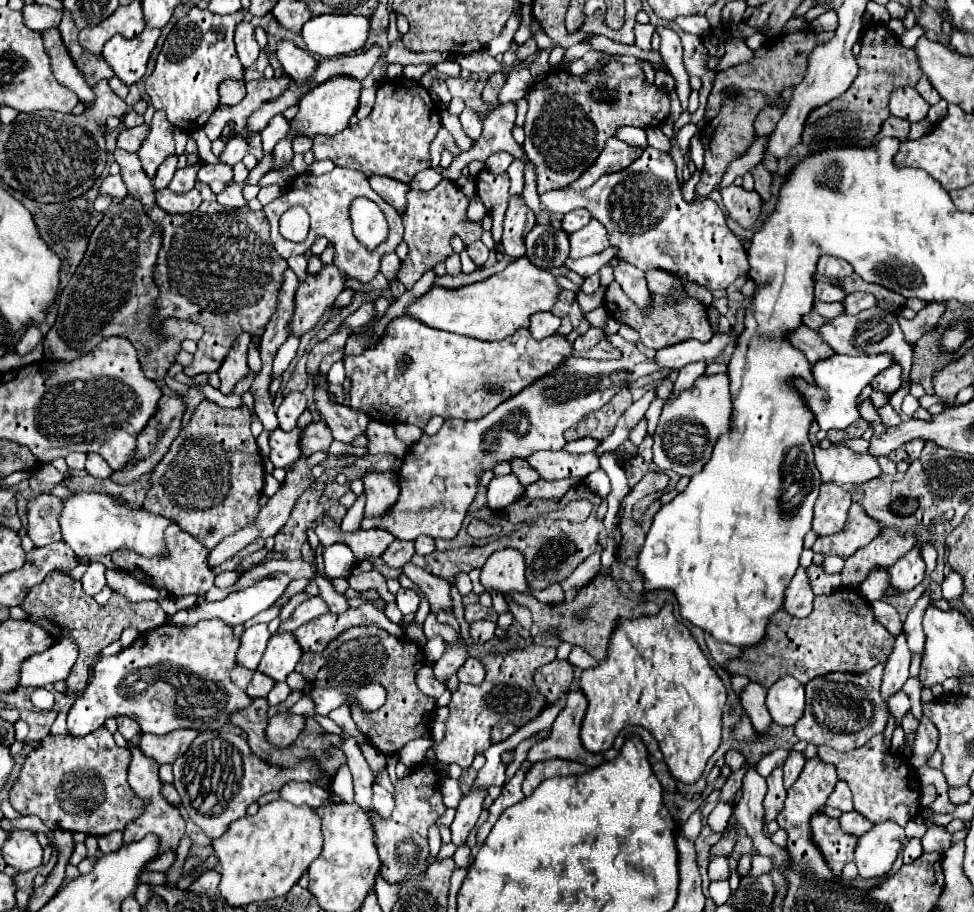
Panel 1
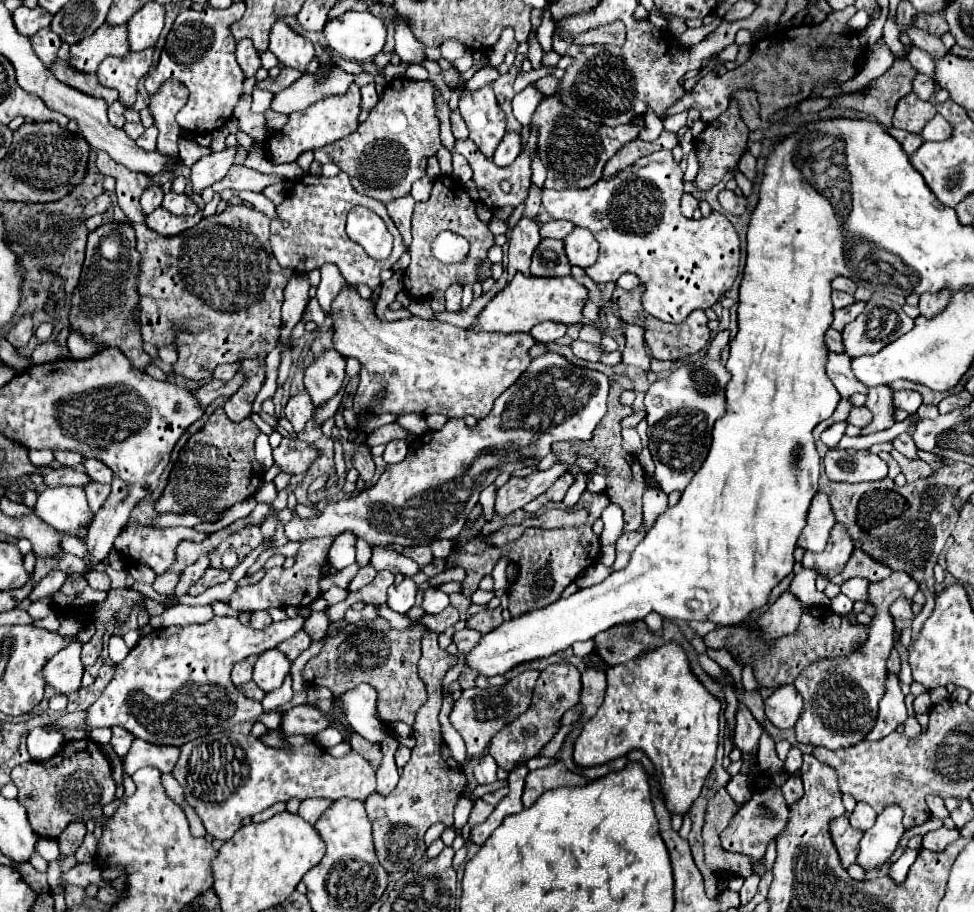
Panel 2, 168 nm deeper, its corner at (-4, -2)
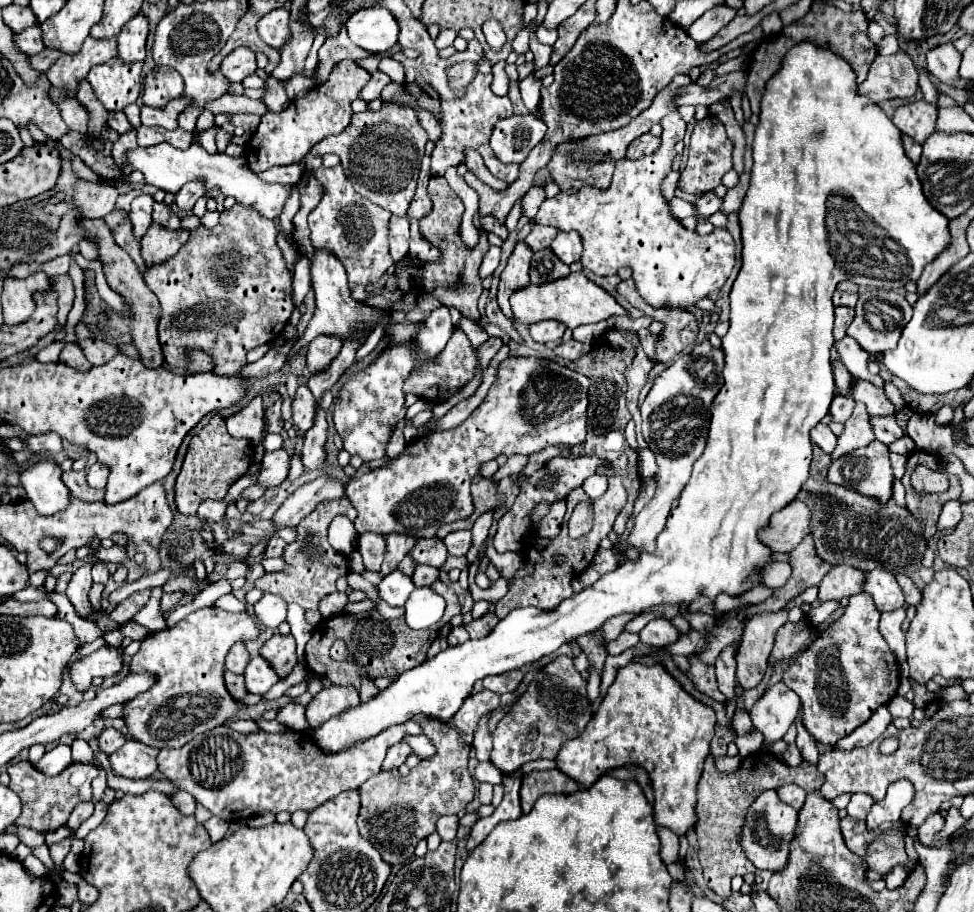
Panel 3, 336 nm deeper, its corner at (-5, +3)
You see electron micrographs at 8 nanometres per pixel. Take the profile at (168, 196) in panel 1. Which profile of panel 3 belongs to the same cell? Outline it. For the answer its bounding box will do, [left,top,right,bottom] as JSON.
[142,223,190,265]

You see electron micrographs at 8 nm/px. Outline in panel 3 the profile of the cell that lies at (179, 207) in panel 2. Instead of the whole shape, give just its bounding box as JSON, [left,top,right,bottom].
[152,201,182,229]

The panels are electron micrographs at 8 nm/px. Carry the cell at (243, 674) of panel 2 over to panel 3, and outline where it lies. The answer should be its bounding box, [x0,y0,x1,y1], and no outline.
[226,645,250,675]

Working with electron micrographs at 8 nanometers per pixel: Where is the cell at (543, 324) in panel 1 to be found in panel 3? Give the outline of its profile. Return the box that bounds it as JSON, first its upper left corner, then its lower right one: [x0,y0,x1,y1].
[530,321,566,343]

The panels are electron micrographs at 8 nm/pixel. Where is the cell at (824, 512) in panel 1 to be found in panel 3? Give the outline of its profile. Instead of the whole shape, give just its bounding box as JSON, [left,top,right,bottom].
[762,501,812,553]

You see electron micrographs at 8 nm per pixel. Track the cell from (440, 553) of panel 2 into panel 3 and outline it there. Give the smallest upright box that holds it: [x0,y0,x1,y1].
[442,531,472,555]

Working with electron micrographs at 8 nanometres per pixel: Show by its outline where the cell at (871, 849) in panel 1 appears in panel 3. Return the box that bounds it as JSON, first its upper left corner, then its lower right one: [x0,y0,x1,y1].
[866,781,914,831]

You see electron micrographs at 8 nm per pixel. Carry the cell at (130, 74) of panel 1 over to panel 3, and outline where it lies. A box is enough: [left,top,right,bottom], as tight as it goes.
[88,57,142,111]

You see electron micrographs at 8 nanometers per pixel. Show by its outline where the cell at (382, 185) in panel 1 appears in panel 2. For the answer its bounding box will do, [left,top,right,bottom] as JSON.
[387,196,415,248]

